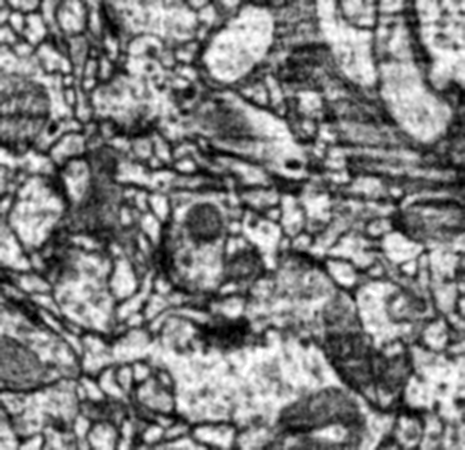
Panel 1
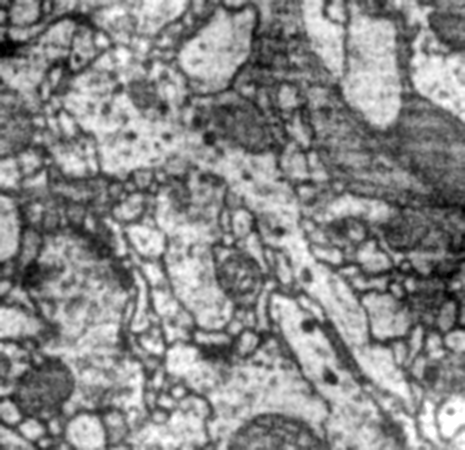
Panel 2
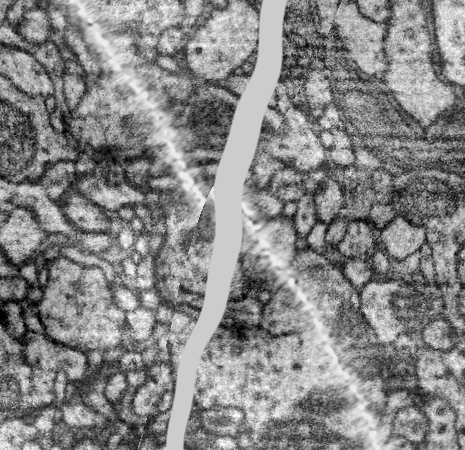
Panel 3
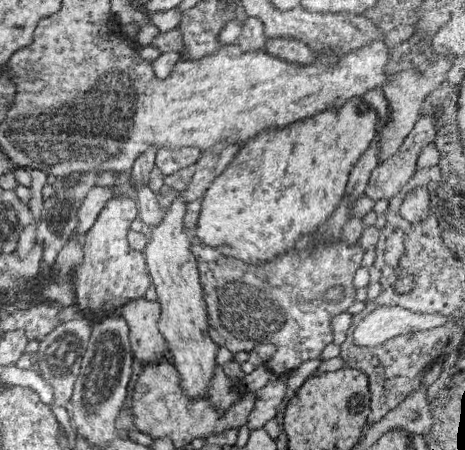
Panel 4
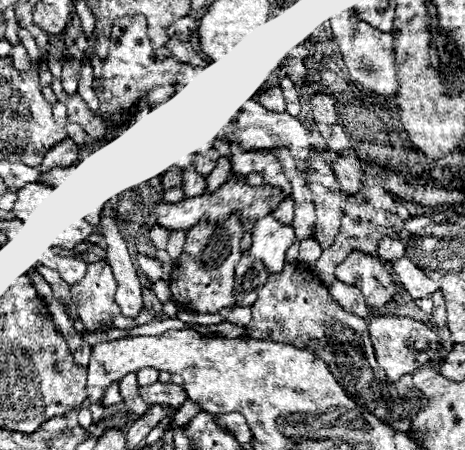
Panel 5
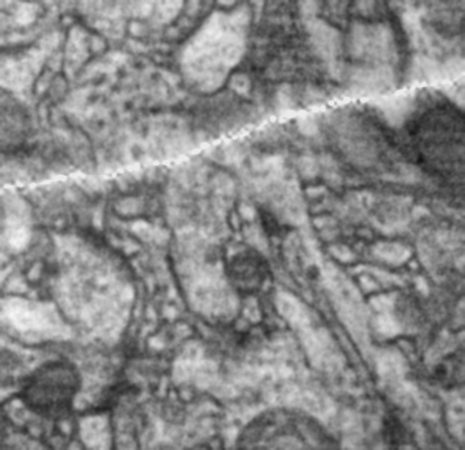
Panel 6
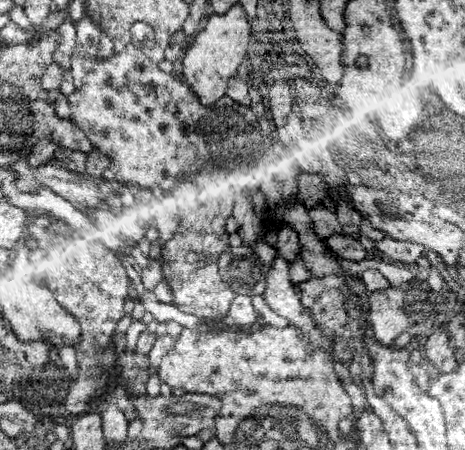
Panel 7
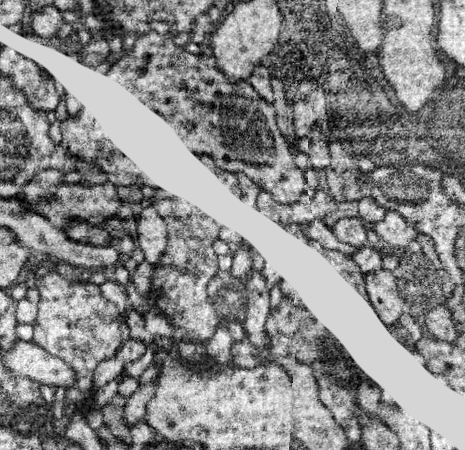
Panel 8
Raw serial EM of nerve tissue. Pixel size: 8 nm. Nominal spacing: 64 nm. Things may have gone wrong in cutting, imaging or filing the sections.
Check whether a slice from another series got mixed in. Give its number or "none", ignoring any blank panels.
4

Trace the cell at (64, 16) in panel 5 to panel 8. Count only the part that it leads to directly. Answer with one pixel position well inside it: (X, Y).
(44, 23)

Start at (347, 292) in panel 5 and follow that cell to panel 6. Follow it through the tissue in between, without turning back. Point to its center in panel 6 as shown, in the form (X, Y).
(371, 287)

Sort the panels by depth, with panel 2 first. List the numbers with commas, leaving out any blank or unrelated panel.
2, 6, 7, 8, 3, 1, 5

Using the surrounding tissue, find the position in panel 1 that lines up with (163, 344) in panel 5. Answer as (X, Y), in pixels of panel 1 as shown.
(156, 338)

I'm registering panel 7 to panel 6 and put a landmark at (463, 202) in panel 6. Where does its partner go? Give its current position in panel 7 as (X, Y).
(464, 207)

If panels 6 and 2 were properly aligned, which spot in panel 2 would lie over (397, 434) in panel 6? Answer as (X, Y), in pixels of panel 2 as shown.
(389, 436)

